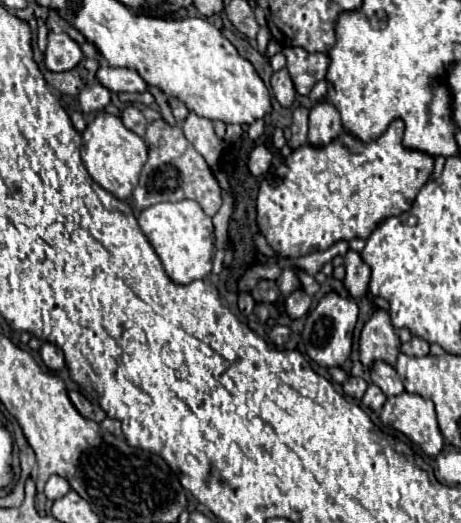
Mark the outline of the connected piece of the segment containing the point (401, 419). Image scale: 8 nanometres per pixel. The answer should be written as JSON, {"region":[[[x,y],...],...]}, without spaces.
{"region":[[[403,392],[393,398],[391,426],[415,442],[429,458],[435,458],[445,446],[437,426],[433,402],[417,394]]]}

